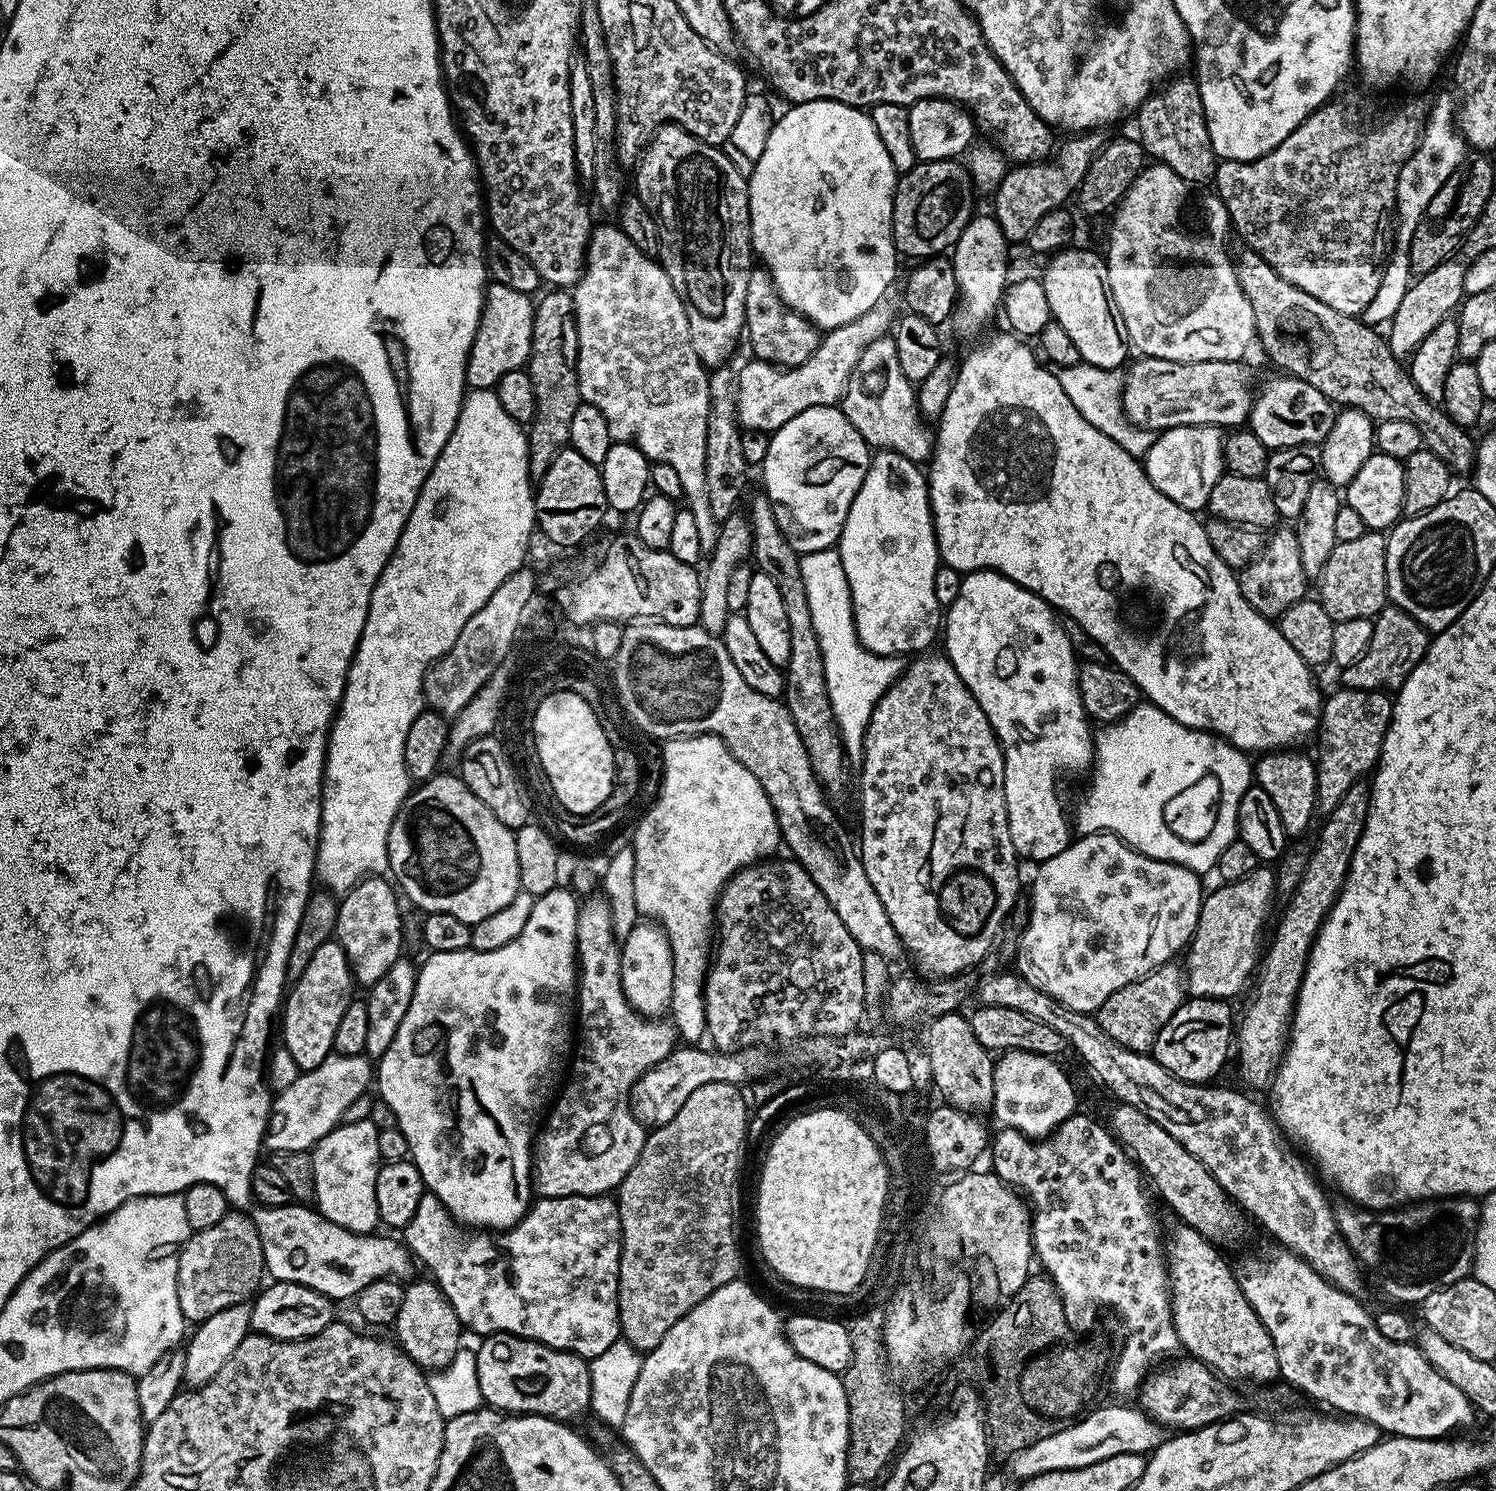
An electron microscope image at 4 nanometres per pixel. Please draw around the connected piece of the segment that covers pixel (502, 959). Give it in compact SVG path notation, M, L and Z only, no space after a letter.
M557 886L557 888L550 890L544 896L536 897L534 910L530 910L530 922L526 922L526 926L522 929L522 934L518 934L518 938L514 938L514 942L506 942L506 946L502 946L502 950L486 950L485 952L479 952L471 947L466 950L458 950L457 952L431 953L431 955L427 957L429 960L426 961L424 965L421 963L416 973L414 998L410 998L410 1010L406 1010L406 1018L402 1018L402 1026L398 1026L398 1034L394 1034L394 1042L390 1042L390 1050L386 1050L386 1054L382 1054L378 1057L378 1063L375 1065L374 1084L376 1088L377 1086L380 1087L380 1093L378 1093L379 1099L387 1102L390 1106L390 1110L394 1110L394 1114L396 1115L396 1127L402 1130L402 1134L406 1134L406 1142L410 1149L410 1159L412 1163L415 1164L416 1169L420 1171L422 1178L426 1182L430 1182L430 1191L440 1199L442 1206L452 1216L452 1219L455 1220L457 1224L467 1226L469 1229L503 1230L506 1228L512 1228L525 1216L530 1205L533 1203L534 1152L532 1147L534 1144L534 1128L532 1132L532 1116L538 1115L540 1111L543 1113L549 1101L557 1095L558 1089L561 1087L562 1081L565 1079L566 1069L570 1064L570 1057L574 1052L574 1009L578 1004L578 961L576 958L577 911L577 893L573 891L571 887Z

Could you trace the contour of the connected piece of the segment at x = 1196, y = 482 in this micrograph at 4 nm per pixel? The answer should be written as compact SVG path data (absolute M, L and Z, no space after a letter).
M1195 424L1181 428L1163 429L1153 439L1150 450L1142 458L1144 472L1170 502L1178 502L1187 512L1199 513L1207 509L1214 482L1225 475L1224 436L1219 427Z

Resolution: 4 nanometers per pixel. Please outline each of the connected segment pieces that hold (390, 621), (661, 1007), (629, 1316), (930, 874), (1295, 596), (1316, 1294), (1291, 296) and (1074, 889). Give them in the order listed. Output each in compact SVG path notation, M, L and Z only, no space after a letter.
M473 388L465 395L462 402L462 410L458 414L458 422L454 426L454 430L450 434L450 438L446 442L446 446L442 446L442 454L438 454L438 458L434 462L434 466L430 470L430 474L426 478L426 482L420 487L418 498L414 502L414 510L410 510L410 518L406 518L406 526L402 530L402 534L396 543L396 549L392 551L391 558L386 562L386 566L382 570L382 574L378 578L378 582L374 586L374 590L370 594L370 606L366 614L366 626L362 630L362 638L356 647L354 658L348 667L348 677L346 678L346 686L344 693L340 699L340 706L336 709L336 717L332 720L332 728L328 731L328 753L324 756L324 782L320 789L320 841L316 847L316 871L315 875L318 877L325 889L333 894L343 894L350 891L355 884L359 884L361 880L373 875L384 874L389 871L388 867L388 839L390 838L390 826L394 822L394 818L398 814L398 810L404 807L404 800L407 798L410 791L410 777L406 770L406 734L410 734L410 726L414 723L414 718L418 718L420 712L425 711L426 705L424 703L424 678L428 675L428 669L432 667L435 661L442 659L450 650L450 646L454 646L454 642L458 638L458 634L462 634L462 630L466 626L466 622L470 622L470 618L474 618L474 614L478 614L478 610L482 610L482 606L486 606L486 601L490 599L490 594L494 594L494 590L498 590L498 586L502 586L502 582L506 582L506 578L510 578L510 574L517 572L519 568L525 567L526 560L524 555L528 552L528 543L532 540L532 528L537 527L536 523L536 497L534 495L534 479L528 472L528 437L525 429L517 420L510 418L510 414L506 414L505 408L502 407L502 402L498 402L498 394L495 390L490 388Z
M640 922L644 924L636 924L628 932L628 937L623 937L620 946L620 981L622 982L622 990L626 994L626 998L630 1002L630 1006L635 1012L640 1013L641 1016L649 1018L660 1018L665 1015L671 1009L672 1006L672 991L674 990L674 958L672 957L672 951L670 950L670 942L666 938L663 928L655 922Z
M706 1082L706 1086L698 1086L698 1090L694 1090L694 1094L690 1094L690 1098L686 1098L686 1102L682 1102L682 1110L678 1110L678 1114L674 1114L674 1118L670 1118L670 1122L666 1122L661 1128L653 1128L644 1137L644 1145L638 1154L638 1158L634 1162L634 1166L626 1174L626 1178L620 1183L618 1189L618 1203L620 1205L620 1277L618 1278L618 1314L620 1315L620 1335L630 1346L634 1346L637 1352L646 1354L654 1346L658 1346L658 1342L662 1342L662 1338L666 1334L666 1330L670 1330L670 1326L674 1326L674 1322L681 1320L690 1310L694 1310L694 1306L698 1306L698 1302L702 1302L706 1298L710 1298L710 1294L714 1294L714 1290L718 1290L722 1286L726 1286L730 1281L737 1279L741 1275L740 1272L740 1244L736 1241L736 1199L740 1196L740 1159L746 1156L746 1141L748 1139L748 1126L750 1123L750 1107L744 1101L744 1096L740 1093L741 1089L734 1084L727 1082Z
M920 654L915 657L916 660L912 665L905 667L901 671L898 679L888 687L883 698L877 702L872 711L872 720L868 724L868 729L864 735L864 750L860 764L860 836L858 832L858 855L864 873L868 879L868 884L874 886L876 896L882 898L882 906L886 906L886 914L890 918L890 922L894 926L894 930L898 934L901 945L909 952L914 959L920 963L920 968L924 972L929 972L932 978L951 978L958 976L962 972L966 972L976 967L983 961L984 957L989 955L997 947L1000 931L1004 928L1004 919L1012 912L1012 907L1016 904L1016 899L1020 896L1020 864L1021 861L1014 850L1014 842L1010 838L1010 826L1008 825L1008 811L1006 810L1006 794L1004 793L1004 750L1000 746L1000 739L996 736L996 731L990 726L990 722L986 718L986 714L982 710L982 706L978 706L978 702L974 698L974 694L970 694L970 690L966 686L966 682L962 682L962 678L958 674L958 670L954 670L954 666L948 661L947 655L928 656L932 654Z
M1277 527L1265 539L1264 549L1258 558L1239 569L1238 579L1242 598L1246 598L1246 602L1258 610L1258 614L1269 618L1280 617L1286 610L1290 610L1290 606L1294 606L1294 602L1305 599L1309 595L1310 578L1302 570L1302 550L1298 550L1295 531L1291 527Z
M1272 1246L1269 1252L1246 1257L1240 1268L1238 1264L1238 1279L1242 1294L1246 1294L1274 1342L1283 1383L1297 1393L1305 1392L1344 1412L1340 1414L1345 1417L1370 1422L1378 1426L1381 1433L1406 1438L1438 1440L1455 1433L1452 1432L1455 1428L1466 1427L1474 1417L1474 1409L1466 1394L1462 1394L1458 1386L1446 1382L1446 1378L1426 1362L1415 1343L1390 1342L1390 1338L1385 1338L1378 1330L1373 1313L1368 1313L1353 1293L1335 1288L1301 1256L1295 1256L1287 1248Z
M1245 246L1238 247L1239 249L1234 252L1234 263L1236 276L1238 280L1238 286L1242 288L1242 293L1245 294L1246 298L1250 300L1251 309L1254 312L1254 326L1256 327L1256 336L1258 337L1258 344L1264 347L1264 352L1277 364L1279 371L1281 373L1294 376L1298 379L1305 380L1314 389L1320 390L1322 394L1328 400L1336 406L1347 406L1349 408L1357 408L1366 413L1373 422L1379 422L1381 420L1409 420L1414 422L1414 426L1418 426L1420 431L1420 438L1423 447L1429 448L1434 454L1438 454L1438 458L1442 458L1442 462L1446 462L1446 466L1451 468L1453 473L1460 474L1460 472L1466 472L1466 474L1471 473L1476 466L1476 451L1477 451L1477 441L1471 440L1469 429L1458 426L1453 420L1451 420L1446 413L1444 413L1443 407L1437 406L1433 401L1427 400L1422 393L1414 386L1412 377L1410 375L1409 369L1404 368L1401 361L1393 355L1388 345L1387 339L1383 335L1380 336L1375 327L1369 326L1364 323L1363 319L1357 318L1355 316L1347 316L1346 314L1338 314L1338 310L1334 310L1331 306L1326 306L1326 302L1318 302L1318 298L1314 298L1314 294L1306 294L1306 290L1298 290L1298 286L1294 286L1290 282L1286 282L1286 278L1282 278L1277 272L1267 264L1267 262L1262 259L1262 257L1257 254L1254 249L1250 249Z
M1095 832L1089 836L1073 839L1068 848L1062 850L1062 854L1043 861L1037 868L1040 869L1037 870L1036 881L1032 884L1032 909L1028 912L1028 925L1025 926L1024 933L1016 944L1014 968L1022 978L1026 978L1026 982L1030 982L1030 986L1042 990L1042 994L1050 994L1050 998L1058 998L1058 1002L1070 1006L1070 1010L1096 1013L1102 1006L1102 1002L1110 998L1110 994L1122 990L1122 986L1130 982L1147 976L1155 968L1161 968L1162 965L1169 963L1175 957L1172 956L1175 952L1183 953L1200 921L1200 904L1205 898L1205 893L1200 892L1201 877L1181 864L1171 864L1165 860L1155 860L1142 855L1141 852L1137 852L1136 849L1124 843L1120 837L1115 836L1113 832Z

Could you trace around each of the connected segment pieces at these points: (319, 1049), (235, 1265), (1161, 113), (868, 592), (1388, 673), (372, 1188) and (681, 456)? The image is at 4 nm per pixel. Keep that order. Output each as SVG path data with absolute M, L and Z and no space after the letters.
M333 938L322 942L313 960L306 965L306 970L302 970L302 978L298 978L291 985L282 1004L282 1047L290 1050L301 1073L321 1066L323 1060L333 1054L334 1033L338 1030L338 1021L342 1019L342 1014L346 1014L346 1006L350 1006L354 999L352 988L354 989L352 967L339 940Z
M230 1210L222 1218L222 1222L210 1226L210 1230L192 1232L181 1247L178 1253L178 1306L185 1321L205 1320L210 1318L210 1314L218 1314L218 1310L226 1310L226 1306L251 1301L261 1287L260 1279L265 1279L265 1276L264 1251L258 1238L256 1223L247 1211Z
M1188 74L1177 75L1175 78L1169 79L1163 86L1157 87L1152 95L1145 98L1135 113L1134 119L1136 119L1137 126L1140 127L1138 139L1143 144L1145 153L1153 161L1165 164L1174 170L1188 186L1194 186L1194 184L1209 183L1213 179L1218 165L1218 157L1210 142L1210 130L1202 106L1200 86L1191 75L1184 75Z
M880 450L871 457L868 465L868 473L850 506L850 514L846 514L846 522L840 531L838 541L838 551L842 558L842 570L846 570L846 582L850 586L850 598L852 599L852 613L854 614L854 626L856 627L856 637L860 639L860 644L866 650L870 650L879 656L903 657L903 652L920 654L932 643L937 643L938 633L942 628L942 609L937 596L934 595L934 574L942 566L940 551L936 545L936 531L932 525L932 507L928 497L928 482L921 465L917 461L906 458L902 454L891 450Z
M1386 606L1374 618L1374 634L1366 654L1358 658L1349 668L1339 673L1339 683L1354 690L1398 690L1406 682L1408 675L1422 662L1428 653L1430 633L1427 632L1410 614L1401 608Z
M369 1118L358 1122L339 1123L311 1149L314 1162L315 1207L330 1222L357 1234L372 1234L380 1224L376 1183L382 1163L378 1154L380 1129Z
M604 224L593 227L592 236L588 239L588 247L584 253L584 273L580 281L571 289L573 300L573 314L577 326L577 376L583 403L590 406L598 406L610 426L610 434L617 444L635 444L649 461L659 462L666 466L674 466L679 481L684 487L684 497L687 508L694 514L694 523L698 526L698 542L701 553L711 553L715 546L718 521L710 510L710 498L706 494L706 426L708 425L708 411L710 410L710 390L708 389L709 369L694 354L694 346L690 342L690 326L686 318L686 310L682 306L682 299L678 298L677 290L674 290L673 282L666 274L663 263L659 259L647 256L626 233L612 224Z

